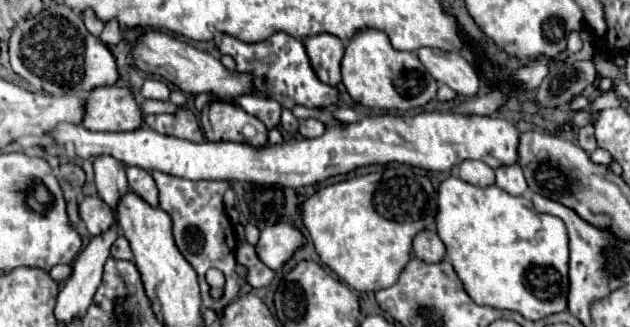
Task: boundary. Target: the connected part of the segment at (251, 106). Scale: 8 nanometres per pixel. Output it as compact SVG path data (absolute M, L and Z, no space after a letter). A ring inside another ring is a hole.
M248 93L248 95L234 99L234 103L240 105L246 113L258 117L268 129L274 129L280 123L282 105L278 101L274 101L272 97L266 97L260 93Z

